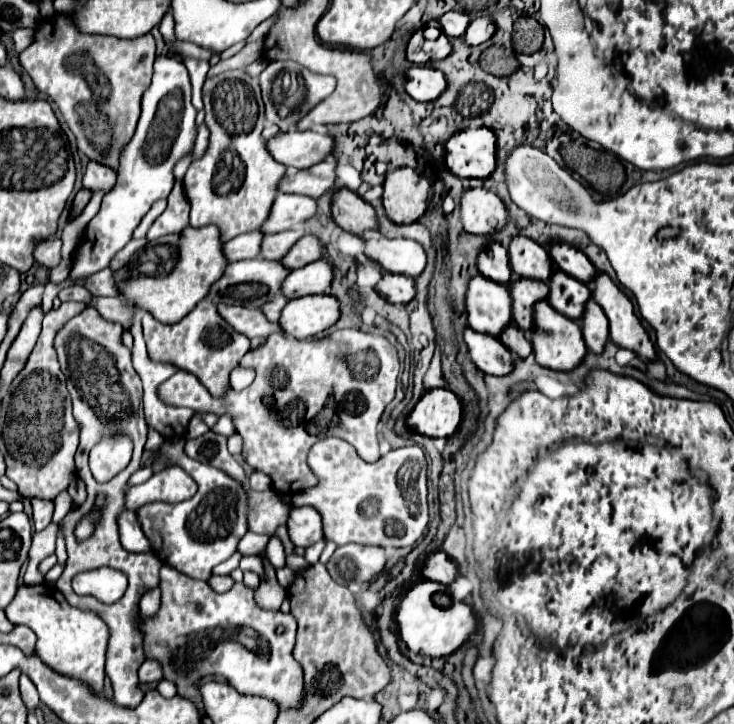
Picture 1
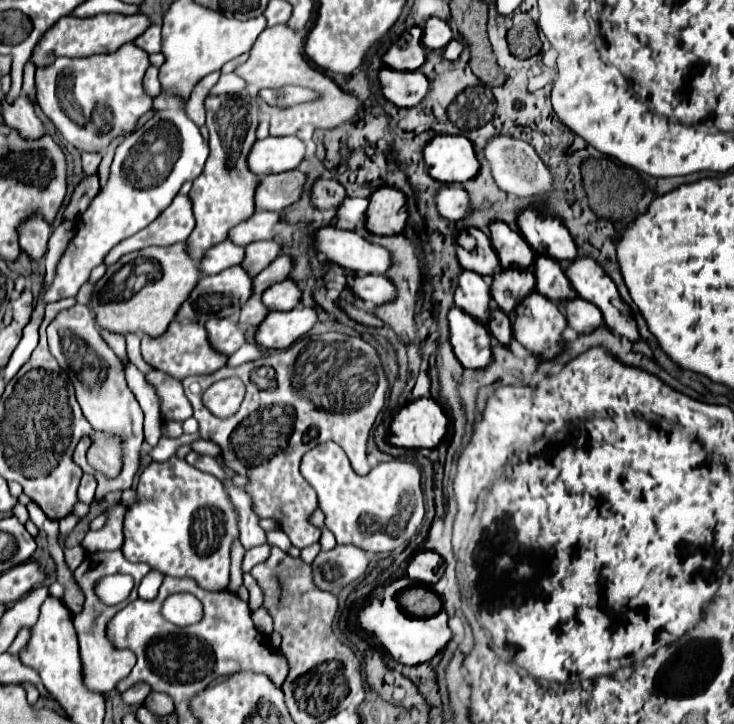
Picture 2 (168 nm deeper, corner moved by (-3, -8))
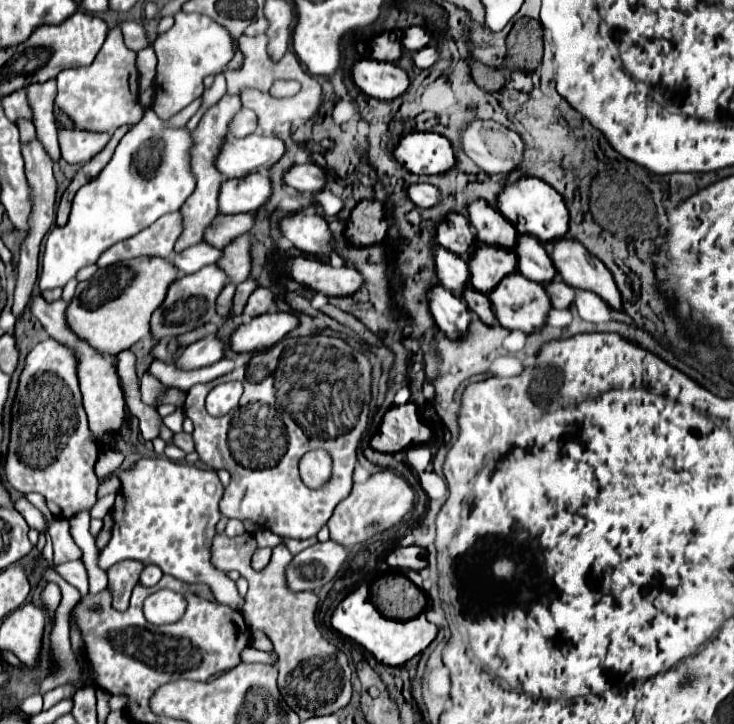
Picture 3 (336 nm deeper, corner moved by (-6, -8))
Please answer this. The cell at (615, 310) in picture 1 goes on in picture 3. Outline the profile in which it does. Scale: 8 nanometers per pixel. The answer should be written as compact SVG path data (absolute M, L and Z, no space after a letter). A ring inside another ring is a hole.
M574 239L554 241L552 263L564 283L574 289L592 291L614 311L622 311L620 291L616 291L612 273L582 243Z

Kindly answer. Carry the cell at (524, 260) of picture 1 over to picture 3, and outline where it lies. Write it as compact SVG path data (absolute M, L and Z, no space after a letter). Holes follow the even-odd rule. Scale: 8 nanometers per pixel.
M476 201L468 207L470 213L470 225L476 229L476 237L482 243L492 243L492 247L516 247L518 235L512 223L504 219L494 207L490 207L486 201Z

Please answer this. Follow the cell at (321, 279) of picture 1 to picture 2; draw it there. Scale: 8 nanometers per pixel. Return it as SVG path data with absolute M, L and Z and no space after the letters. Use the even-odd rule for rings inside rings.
M291 279L275 283L261 297L263 305L269 307L269 311L291 311L299 307L299 299L301 299L301 289Z

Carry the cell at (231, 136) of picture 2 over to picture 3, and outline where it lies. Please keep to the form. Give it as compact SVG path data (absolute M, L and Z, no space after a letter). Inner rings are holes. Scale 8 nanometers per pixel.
M224 95L216 105L212 105L204 113L204 117L198 123L196 131L192 131L192 137L196 141L194 151L192 151L192 171L194 171L198 183L196 183L194 193L186 199L184 207L180 207L180 211L184 215L184 233L176 241L174 253L180 253L180 251L184 251L184 249L188 249L188 247L204 241L206 229L220 215L220 209L218 209L218 193L220 193L220 183L224 183L224 175L220 175L220 171L216 171L216 155L220 153L220 147L222 147L224 139L230 135L230 121L238 115L240 109L242 109L240 97Z

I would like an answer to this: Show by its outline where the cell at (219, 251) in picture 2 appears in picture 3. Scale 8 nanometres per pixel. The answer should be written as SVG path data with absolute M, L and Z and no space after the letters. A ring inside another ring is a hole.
M198 243L196 247L182 251L180 255L172 255L172 263L180 271L180 275L190 275L200 271L206 265L218 263L220 257L222 257L222 249L212 247L210 243Z

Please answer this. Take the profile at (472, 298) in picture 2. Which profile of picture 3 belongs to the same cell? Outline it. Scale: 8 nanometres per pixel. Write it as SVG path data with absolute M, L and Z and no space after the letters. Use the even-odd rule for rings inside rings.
M444 247L434 249L434 259L436 259L436 271L440 283L450 289L452 293L462 295L466 287L470 287L468 279L468 263L460 259L460 255L454 255L446 251Z

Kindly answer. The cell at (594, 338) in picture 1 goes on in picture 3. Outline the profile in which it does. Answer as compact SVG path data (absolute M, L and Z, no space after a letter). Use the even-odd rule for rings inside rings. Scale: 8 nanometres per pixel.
M554 279L552 283L548 283L546 291L550 293L554 309L570 309L570 305L576 299L576 291L570 285L566 285L562 279Z

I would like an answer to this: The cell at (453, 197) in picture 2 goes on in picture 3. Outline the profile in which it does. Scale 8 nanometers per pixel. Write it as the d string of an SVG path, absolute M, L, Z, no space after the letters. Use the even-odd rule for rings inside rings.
M416 183L408 187L408 197L418 205L418 207L436 207L440 203L440 189L428 183Z

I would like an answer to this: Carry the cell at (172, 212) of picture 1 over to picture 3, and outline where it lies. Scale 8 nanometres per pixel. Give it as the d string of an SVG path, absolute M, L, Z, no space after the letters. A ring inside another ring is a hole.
M176 211L176 215L164 215L164 219L158 219L152 227L140 231L140 235L134 235L124 243L116 243L108 251L104 251L104 255L100 255L98 259L98 267L110 267L116 261L134 259L140 255L170 257L178 235L182 235L182 229L184 227L180 211Z

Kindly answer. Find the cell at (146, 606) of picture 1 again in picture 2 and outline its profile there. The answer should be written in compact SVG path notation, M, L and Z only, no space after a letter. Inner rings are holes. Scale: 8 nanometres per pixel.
M149 571L149 573L141 579L141 583L139 583L139 587L137 587L139 597L141 597L141 599L153 599L153 597L157 595L159 587L161 587L161 581L163 581L163 575L161 575L161 573Z

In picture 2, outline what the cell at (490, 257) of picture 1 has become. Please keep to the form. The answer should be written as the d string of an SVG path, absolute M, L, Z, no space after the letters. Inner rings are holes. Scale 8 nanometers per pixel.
M469 227L467 231L477 241L477 247L473 251L467 251L467 249L455 245L455 255L457 255L459 265L463 269L471 269L481 275L491 275L495 269L499 269L499 259L489 243L489 237L475 227Z

